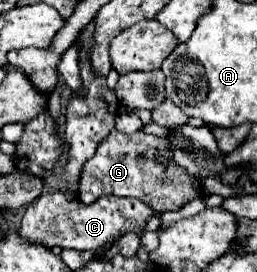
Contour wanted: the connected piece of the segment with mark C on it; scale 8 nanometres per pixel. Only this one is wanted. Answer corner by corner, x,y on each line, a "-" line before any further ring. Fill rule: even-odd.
44,191
38,201
30,203
20,225
20,233
30,241
44,241
48,247
62,247
62,249
94,249
102,251
108,249
116,239
120,239
128,231
142,231
146,219
154,215
154,211
138,199
124,199
124,197
100,197
98,201
86,205
78,199
66,199
66,193

